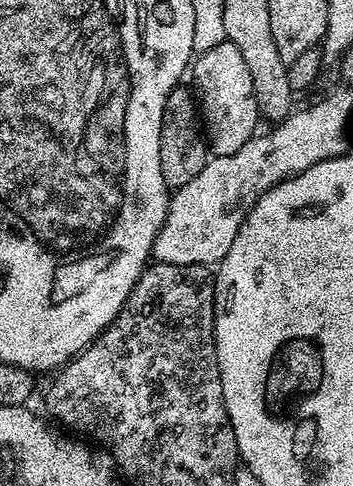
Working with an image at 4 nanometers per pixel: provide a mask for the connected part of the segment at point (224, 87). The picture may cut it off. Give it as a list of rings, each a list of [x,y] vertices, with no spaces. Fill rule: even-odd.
[[[227,41],[215,45],[215,49],[207,49],[196,56],[191,75],[197,78],[199,111],[203,116],[203,127],[207,132],[212,154],[239,153],[239,149],[243,149],[243,145],[247,145],[247,141],[253,138],[258,130],[257,123],[259,124],[255,85],[251,85],[251,72],[243,62],[243,53],[239,53],[239,49],[235,49],[235,45]]]

